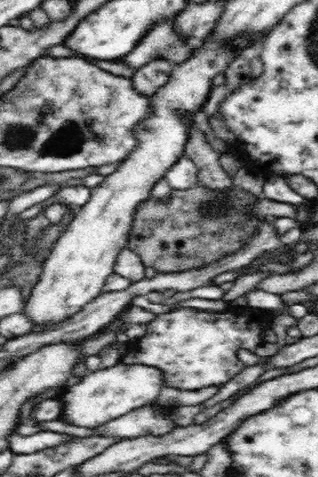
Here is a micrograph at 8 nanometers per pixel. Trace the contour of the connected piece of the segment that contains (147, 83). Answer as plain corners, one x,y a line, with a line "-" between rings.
157,58
140,69
134,70
134,75
128,78
139,93
150,98
160,86
164,86
168,82
172,70
173,65
166,59

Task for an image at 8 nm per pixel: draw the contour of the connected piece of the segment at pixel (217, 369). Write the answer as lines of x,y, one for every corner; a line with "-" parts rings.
178,307
168,313
161,313
158,318
154,319
154,322
150,321
146,326
146,334
140,339
140,346
142,346
142,352
138,350
136,352
136,342
131,342
127,346
127,351
120,356
120,362
123,365
131,364
152,364
156,368
164,368
164,380
168,380
168,386
170,388
178,388
178,390
200,390
200,388
206,388
206,386
218,386
218,384
224,384
228,382
232,376
236,376
238,372
244,370
244,364
238,360
236,352
240,348
244,350
250,350
250,352
256,352
256,348
260,346
262,342
262,330
270,328
270,320
256,320
260,316
252,316
248,318
248,312
246,310
238,310
234,312
234,320
212,320
212,314
196,314
196,312
207,312
195,310
191,307

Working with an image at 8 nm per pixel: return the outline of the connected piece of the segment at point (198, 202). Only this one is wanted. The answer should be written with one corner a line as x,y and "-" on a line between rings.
198,184
184,190
173,190
167,201
150,198
141,202
136,209
128,247
142,259
145,267
151,266
159,272
182,272
203,267
204,264
226,258
254,238
259,226
258,216
246,216
246,206
252,202
256,202
256,198
242,188
234,186
222,192

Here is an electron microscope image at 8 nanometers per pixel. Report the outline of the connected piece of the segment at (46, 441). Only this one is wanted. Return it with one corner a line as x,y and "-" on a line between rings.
39,431
30,436
21,436
17,433
11,434
9,438
10,448
15,454
34,454
46,448
65,445
73,441
76,436
54,431

